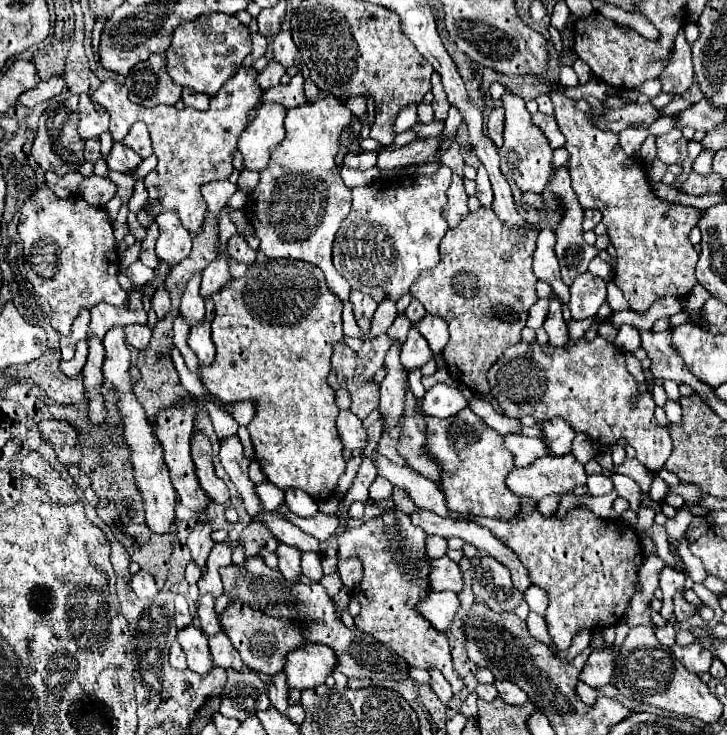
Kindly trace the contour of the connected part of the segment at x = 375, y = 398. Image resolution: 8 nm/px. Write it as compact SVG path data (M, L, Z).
M339 381L343 389L351 393L351 411L365 419L379 405L379 387L371 381L367 385L355 385L353 381Z

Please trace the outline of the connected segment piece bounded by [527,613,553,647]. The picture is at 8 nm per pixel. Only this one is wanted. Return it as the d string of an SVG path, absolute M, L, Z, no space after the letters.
M529 613L529 617L527 617L527 627L529 627L529 633L533 633L533 637L537 637L537 641L541 641L541 643L545 643L545 645L551 647L553 639L551 639L551 635L549 635L547 621L545 621L541 615Z

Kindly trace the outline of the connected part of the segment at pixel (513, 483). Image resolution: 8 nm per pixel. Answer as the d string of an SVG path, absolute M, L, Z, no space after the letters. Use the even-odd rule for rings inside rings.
M569 453L561 457L547 455L535 461L531 467L513 469L513 473L507 477L507 487L517 495L527 495L539 501L547 495L563 497L575 487L583 487L585 481L587 475L583 465L577 463L577 459Z

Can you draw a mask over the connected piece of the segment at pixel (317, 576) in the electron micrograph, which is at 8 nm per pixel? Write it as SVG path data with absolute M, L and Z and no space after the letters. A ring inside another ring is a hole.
M303 553L303 575L309 577L311 581L321 581L323 569L319 553Z

